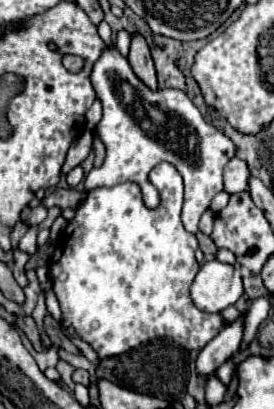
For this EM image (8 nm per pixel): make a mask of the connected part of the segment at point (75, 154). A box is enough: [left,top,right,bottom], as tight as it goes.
[62,130,92,174]

